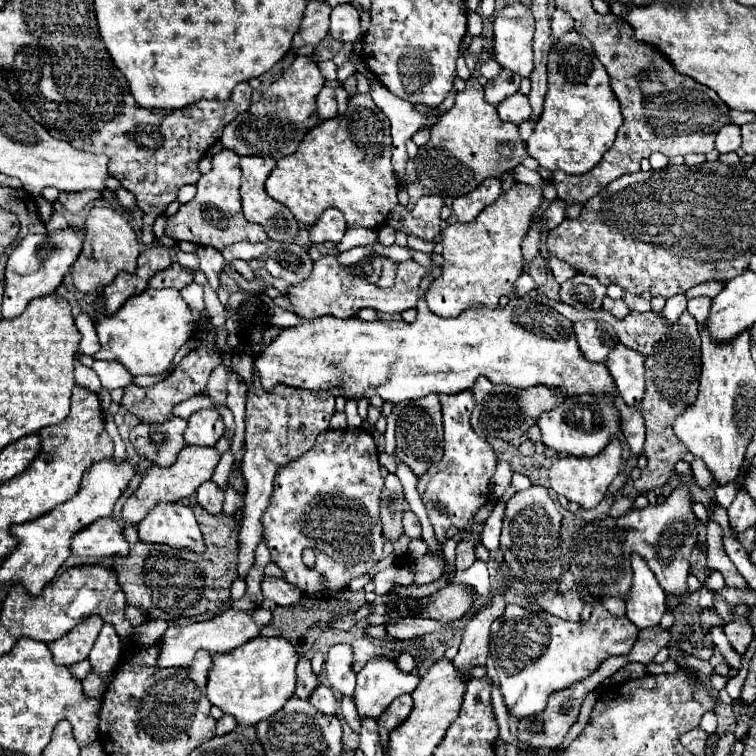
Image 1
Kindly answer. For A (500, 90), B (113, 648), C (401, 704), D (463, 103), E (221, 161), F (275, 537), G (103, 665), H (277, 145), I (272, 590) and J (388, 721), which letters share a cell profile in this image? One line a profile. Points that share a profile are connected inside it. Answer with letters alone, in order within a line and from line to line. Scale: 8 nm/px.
A
B G
C J
D
E
F
H
I

